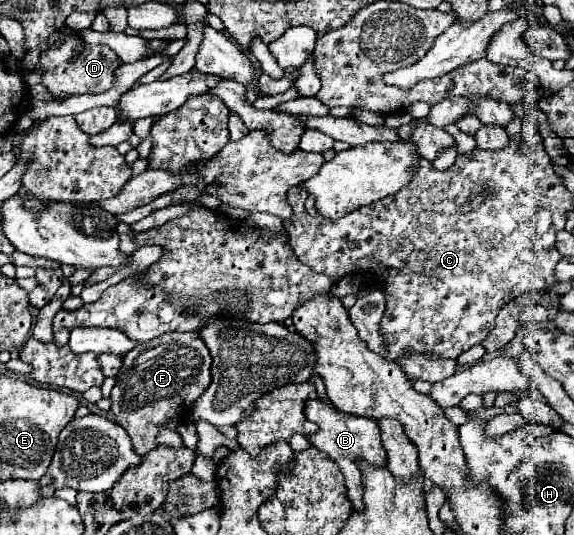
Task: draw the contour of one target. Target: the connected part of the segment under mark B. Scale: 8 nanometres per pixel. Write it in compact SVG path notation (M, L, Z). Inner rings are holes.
M312 401L312 403L308 403L306 405L306 419L318 423L318 427L320 427L320 431L310 437L312 445L316 449L324 451L328 455L328 459L332 459L338 465L338 469L344 475L346 489L348 489L348 499L352 501L352 507L356 511L364 511L364 501L362 501L364 485L362 485L362 473L360 473L358 459L362 459L362 461L366 461L368 465L374 465L374 467L386 467L388 465L386 449L382 447L382 441L380 441L378 423L374 419L368 419L368 417L344 415L344 413L336 411L326 401Z

